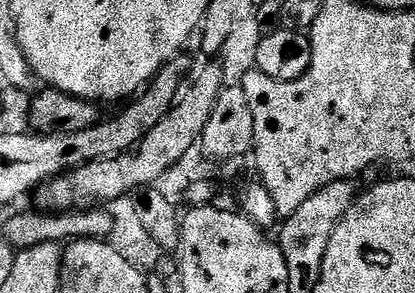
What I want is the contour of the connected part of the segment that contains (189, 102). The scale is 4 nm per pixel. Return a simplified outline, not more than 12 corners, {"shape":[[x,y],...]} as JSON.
{"shape":[[206,67],[134,153],[35,191],[41,211],[109,204],[159,183],[203,139],[226,84]]}

